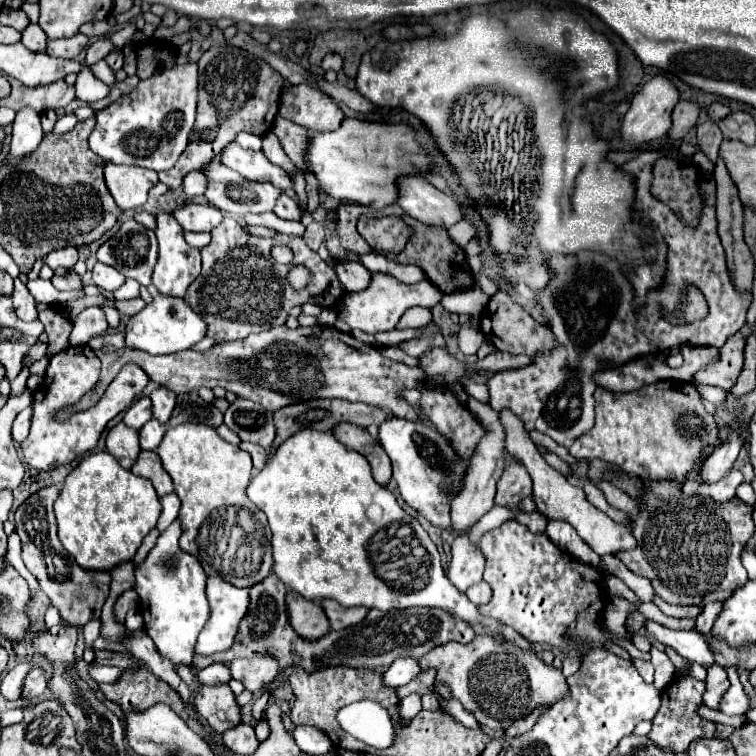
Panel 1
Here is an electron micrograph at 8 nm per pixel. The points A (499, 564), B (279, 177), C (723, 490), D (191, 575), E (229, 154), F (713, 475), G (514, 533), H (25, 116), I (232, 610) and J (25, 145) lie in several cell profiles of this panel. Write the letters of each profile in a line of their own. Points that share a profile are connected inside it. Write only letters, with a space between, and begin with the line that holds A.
A G
B E
C
D
F
H J
I

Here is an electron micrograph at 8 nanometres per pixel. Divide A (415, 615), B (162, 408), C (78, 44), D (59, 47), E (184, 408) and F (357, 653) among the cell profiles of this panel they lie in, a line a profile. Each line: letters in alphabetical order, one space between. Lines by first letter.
A F
B
C D
E

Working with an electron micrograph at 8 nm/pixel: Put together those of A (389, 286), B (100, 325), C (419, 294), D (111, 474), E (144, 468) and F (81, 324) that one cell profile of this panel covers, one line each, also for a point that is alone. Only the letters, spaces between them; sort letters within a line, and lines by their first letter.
A C
B F
D
E

